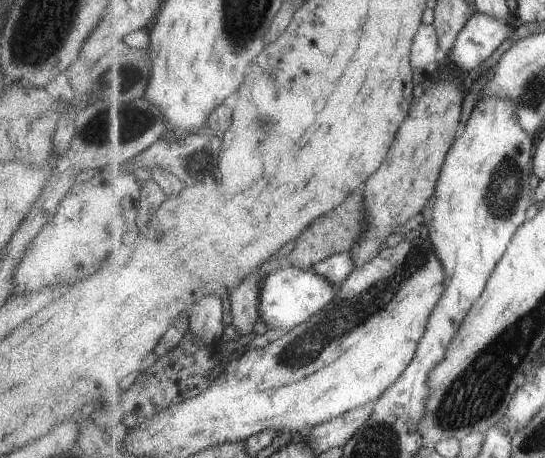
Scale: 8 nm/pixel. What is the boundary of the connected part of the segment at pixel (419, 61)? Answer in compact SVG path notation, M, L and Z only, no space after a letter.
M434 22L428 25L422 25L422 29L418 31L418 37L414 37L414 45L412 45L412 67L414 69L422 69L426 73L436 69L437 53L440 49L440 39L438 39L438 31Z

